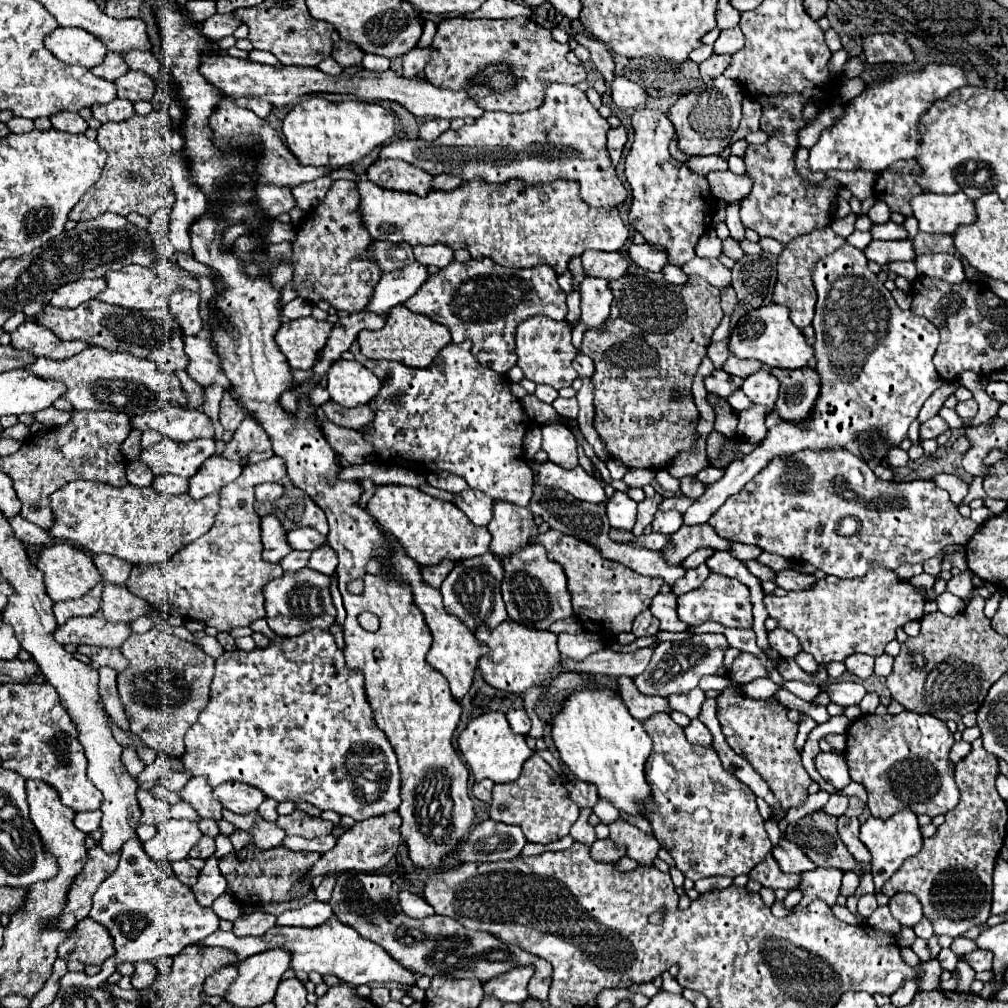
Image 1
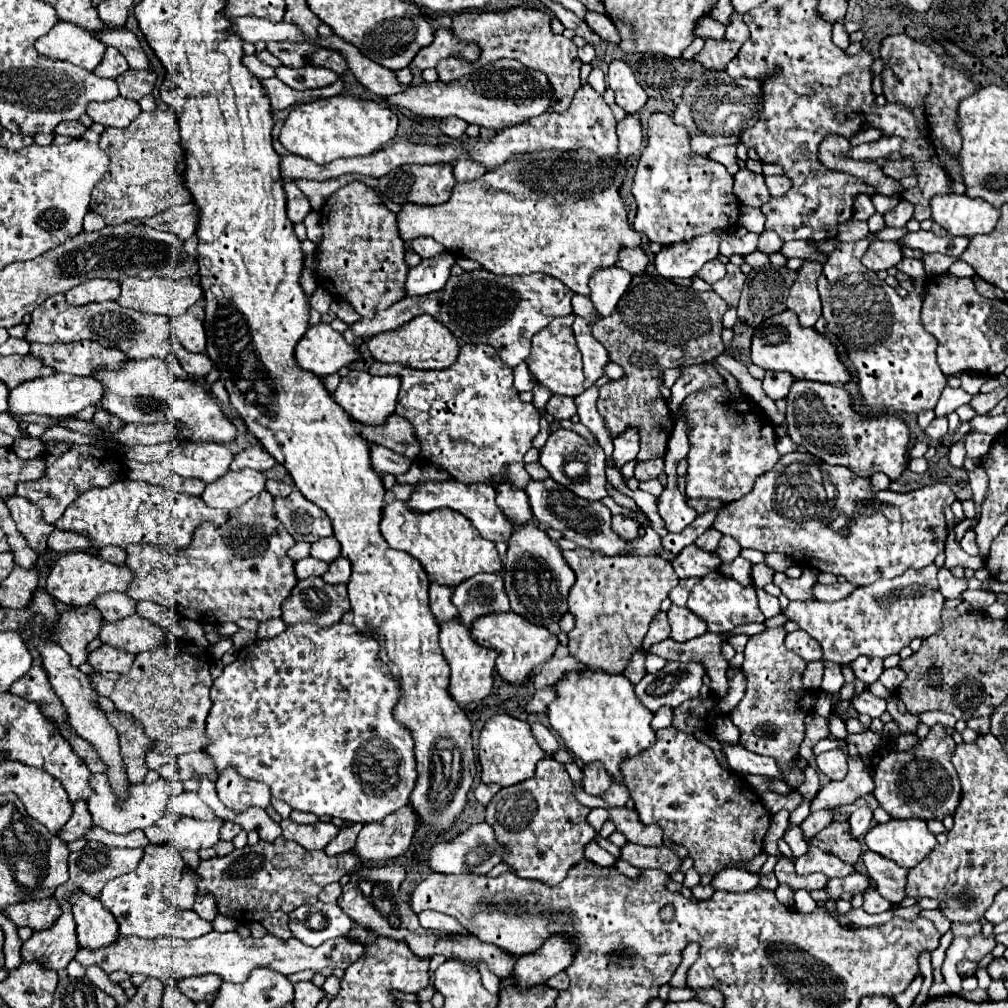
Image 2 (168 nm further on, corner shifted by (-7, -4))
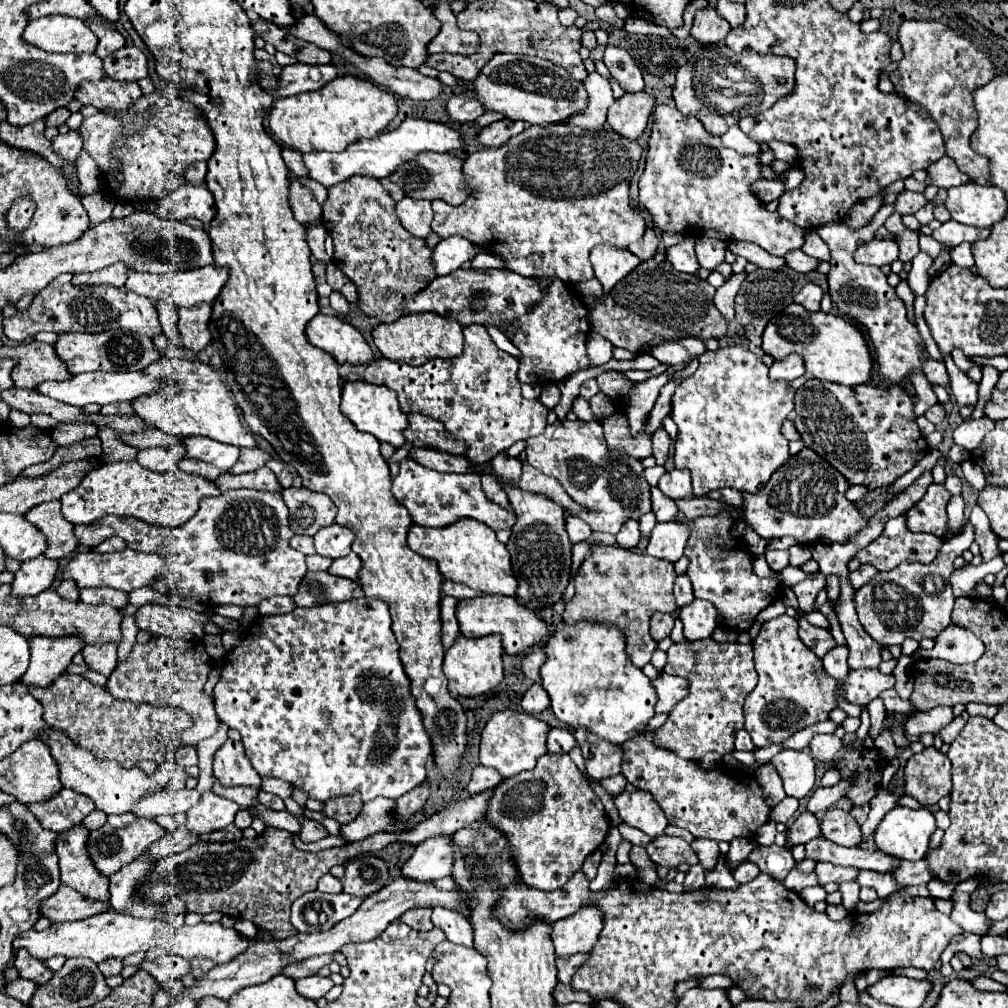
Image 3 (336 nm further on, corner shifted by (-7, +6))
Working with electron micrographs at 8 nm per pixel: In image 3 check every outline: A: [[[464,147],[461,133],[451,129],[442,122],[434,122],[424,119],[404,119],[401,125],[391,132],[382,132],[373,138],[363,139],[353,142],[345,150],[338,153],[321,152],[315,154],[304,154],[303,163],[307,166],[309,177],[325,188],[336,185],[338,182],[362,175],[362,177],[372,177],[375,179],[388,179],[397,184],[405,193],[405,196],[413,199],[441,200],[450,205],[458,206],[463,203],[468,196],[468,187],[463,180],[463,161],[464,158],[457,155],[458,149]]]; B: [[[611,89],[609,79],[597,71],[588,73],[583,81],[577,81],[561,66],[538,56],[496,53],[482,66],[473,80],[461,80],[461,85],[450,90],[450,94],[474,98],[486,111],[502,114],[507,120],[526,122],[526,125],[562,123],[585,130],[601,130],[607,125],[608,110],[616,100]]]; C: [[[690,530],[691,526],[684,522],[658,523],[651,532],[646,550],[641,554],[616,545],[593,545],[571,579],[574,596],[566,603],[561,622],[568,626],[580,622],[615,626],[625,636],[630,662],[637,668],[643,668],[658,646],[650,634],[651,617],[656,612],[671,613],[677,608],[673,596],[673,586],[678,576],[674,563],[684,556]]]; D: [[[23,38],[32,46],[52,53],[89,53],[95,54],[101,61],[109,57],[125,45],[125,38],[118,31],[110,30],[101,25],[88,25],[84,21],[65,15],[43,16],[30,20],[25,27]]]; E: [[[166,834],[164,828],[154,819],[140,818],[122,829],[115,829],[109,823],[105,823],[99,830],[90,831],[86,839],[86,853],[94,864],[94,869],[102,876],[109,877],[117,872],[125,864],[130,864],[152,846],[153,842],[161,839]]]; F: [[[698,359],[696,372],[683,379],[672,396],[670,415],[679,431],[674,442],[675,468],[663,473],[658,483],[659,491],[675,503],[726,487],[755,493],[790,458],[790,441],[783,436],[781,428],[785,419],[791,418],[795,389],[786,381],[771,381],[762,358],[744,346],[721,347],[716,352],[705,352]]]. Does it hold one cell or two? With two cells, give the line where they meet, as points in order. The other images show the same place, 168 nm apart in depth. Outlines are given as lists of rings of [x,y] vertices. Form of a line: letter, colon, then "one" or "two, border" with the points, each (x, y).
A: two, border (456, 153), (454, 151), (423, 150), (413, 158), (403, 161), (387, 176)
B: two, border (582, 81), (581, 87), (585, 92), (585, 107), (576, 113), (570, 114), (562, 122)
C: two, border (644, 551), (656, 557), (668, 559), (673, 563)
D: two, border (89, 25), (88, 27), (98, 40), (94, 53)
E: one
F: two, border (675, 468), (685, 468), (690, 473), (691, 488), (694, 494)

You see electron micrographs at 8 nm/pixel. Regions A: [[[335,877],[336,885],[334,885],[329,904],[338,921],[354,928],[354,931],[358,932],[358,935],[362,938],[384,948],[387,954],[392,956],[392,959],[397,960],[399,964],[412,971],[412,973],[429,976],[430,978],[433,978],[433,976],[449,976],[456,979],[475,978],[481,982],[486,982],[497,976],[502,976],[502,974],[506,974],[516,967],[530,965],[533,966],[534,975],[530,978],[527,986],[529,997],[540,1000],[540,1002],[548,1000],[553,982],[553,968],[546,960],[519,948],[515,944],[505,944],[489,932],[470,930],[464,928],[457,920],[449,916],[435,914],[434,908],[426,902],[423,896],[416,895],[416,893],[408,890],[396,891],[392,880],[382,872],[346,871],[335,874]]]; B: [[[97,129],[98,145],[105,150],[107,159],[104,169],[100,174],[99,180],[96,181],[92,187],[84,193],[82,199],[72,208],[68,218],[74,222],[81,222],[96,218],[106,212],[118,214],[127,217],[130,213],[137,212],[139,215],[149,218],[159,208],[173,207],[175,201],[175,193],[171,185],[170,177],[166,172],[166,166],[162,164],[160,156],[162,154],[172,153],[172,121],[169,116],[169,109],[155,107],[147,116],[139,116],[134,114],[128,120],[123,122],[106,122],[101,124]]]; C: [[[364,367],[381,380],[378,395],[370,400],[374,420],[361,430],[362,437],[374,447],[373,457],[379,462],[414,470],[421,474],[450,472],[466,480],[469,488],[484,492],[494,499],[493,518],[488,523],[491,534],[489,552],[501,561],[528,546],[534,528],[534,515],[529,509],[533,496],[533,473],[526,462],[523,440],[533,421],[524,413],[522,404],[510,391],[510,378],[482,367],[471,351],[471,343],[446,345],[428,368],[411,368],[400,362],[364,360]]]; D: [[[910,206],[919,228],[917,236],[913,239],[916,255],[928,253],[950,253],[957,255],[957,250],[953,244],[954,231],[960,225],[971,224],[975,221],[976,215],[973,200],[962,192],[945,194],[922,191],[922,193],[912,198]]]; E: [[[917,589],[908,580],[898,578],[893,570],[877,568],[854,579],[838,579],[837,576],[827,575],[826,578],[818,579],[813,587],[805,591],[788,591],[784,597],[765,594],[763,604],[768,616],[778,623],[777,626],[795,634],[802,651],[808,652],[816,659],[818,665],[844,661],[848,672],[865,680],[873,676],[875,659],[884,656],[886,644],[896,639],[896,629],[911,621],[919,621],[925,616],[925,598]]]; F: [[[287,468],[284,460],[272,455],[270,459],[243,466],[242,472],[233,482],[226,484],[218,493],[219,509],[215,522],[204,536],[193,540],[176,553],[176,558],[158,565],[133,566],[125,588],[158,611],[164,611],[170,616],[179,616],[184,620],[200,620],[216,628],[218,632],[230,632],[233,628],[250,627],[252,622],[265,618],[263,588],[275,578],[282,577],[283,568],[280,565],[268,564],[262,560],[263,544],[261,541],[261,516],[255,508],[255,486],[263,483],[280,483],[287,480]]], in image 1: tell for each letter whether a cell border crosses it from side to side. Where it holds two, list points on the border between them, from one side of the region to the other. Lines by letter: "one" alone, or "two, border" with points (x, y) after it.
A: two, border (398, 892), (398, 904), (411, 917), (421, 918), (432, 913), (434, 914)
B: one
C: two, border (495, 500), (503, 499), (516, 505), (528, 507)
D: two, border (919, 231), (948, 233), (952, 235)
E: two, border (875, 658), (872, 655), (857, 652), (851, 654), (845, 661)
F: one

